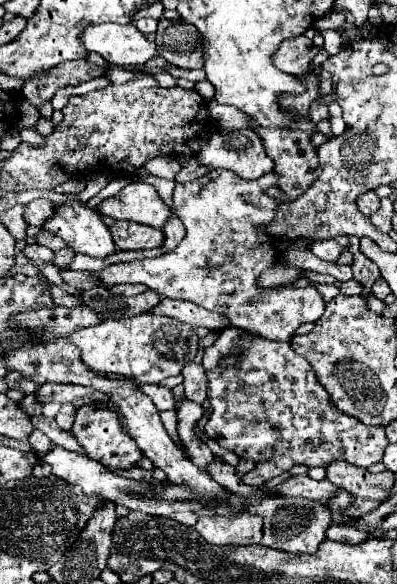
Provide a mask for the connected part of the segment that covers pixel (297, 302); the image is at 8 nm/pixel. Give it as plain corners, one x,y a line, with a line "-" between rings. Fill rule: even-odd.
209,170
209,174
205,174
193,182
175,184
173,206
187,230
185,238
179,242
179,248
175,248
163,256
157,256
157,258
111,264
97,274
101,284
107,288
111,288
115,284
127,284
127,282
145,284
163,298
189,300
211,312
219,312
223,316
227,316
233,326
243,328
251,334
259,334
273,342
289,342
301,324
319,320
319,316
325,310
325,302
313,286
307,286
307,288
295,288
295,286
263,288
263,286
259,286
261,272
279,262
277,246
281,240
275,236
269,236
265,232
267,224
273,222
277,206
279,206
279,202
267,194
267,188
275,186
277,180
279,180
277,172
269,172
269,174
261,176
259,180
249,182
249,180
239,180
239,176
235,176
233,172
227,172
227,170

